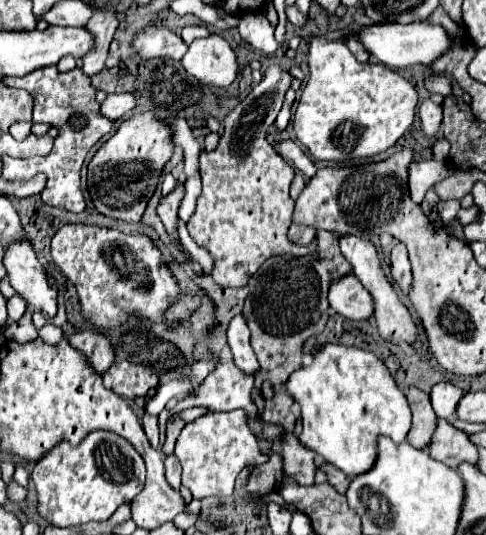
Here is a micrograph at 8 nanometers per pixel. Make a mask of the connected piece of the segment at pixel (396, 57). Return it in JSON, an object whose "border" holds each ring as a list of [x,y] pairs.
{"border":[[[418,21],[410,25],[400,23],[384,23],[374,27],[364,27],[360,31],[360,41],[370,51],[370,55],[388,67],[410,67],[410,65],[432,65],[438,57],[446,55],[456,43],[442,25],[432,25],[428,21]]]}

